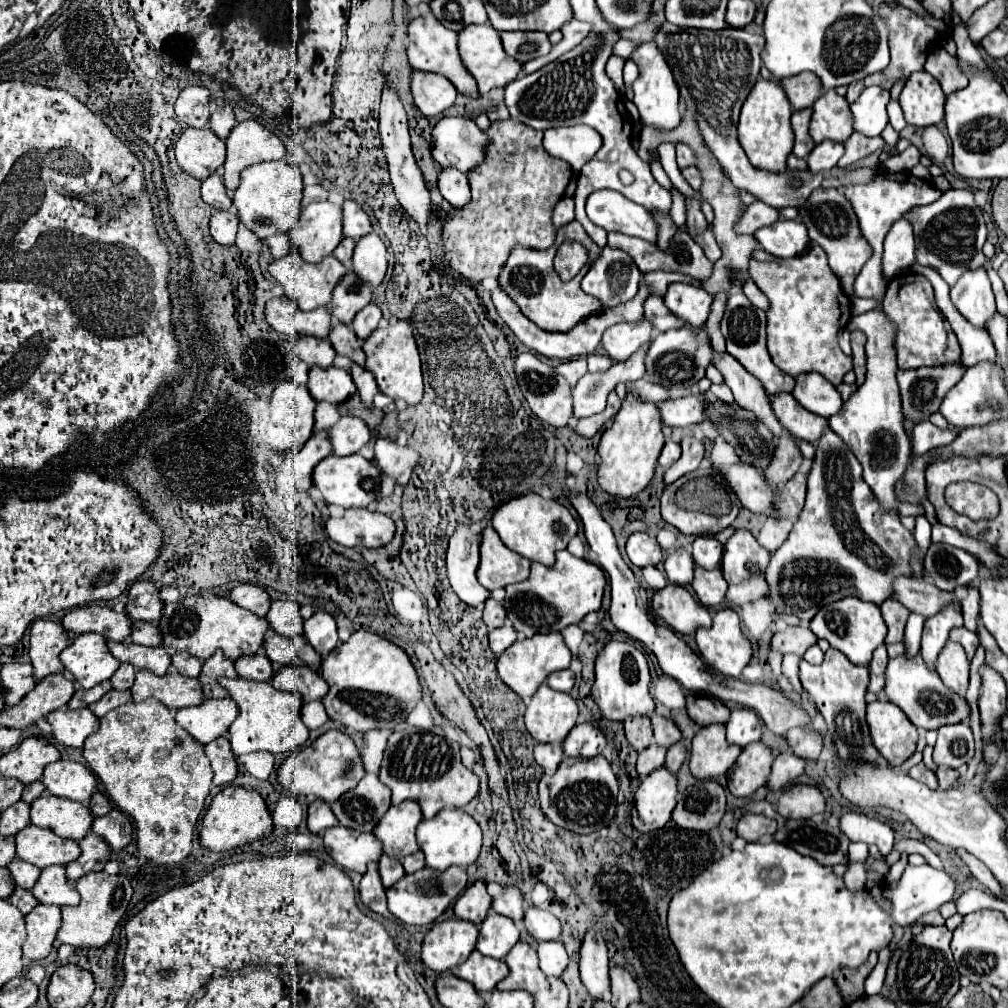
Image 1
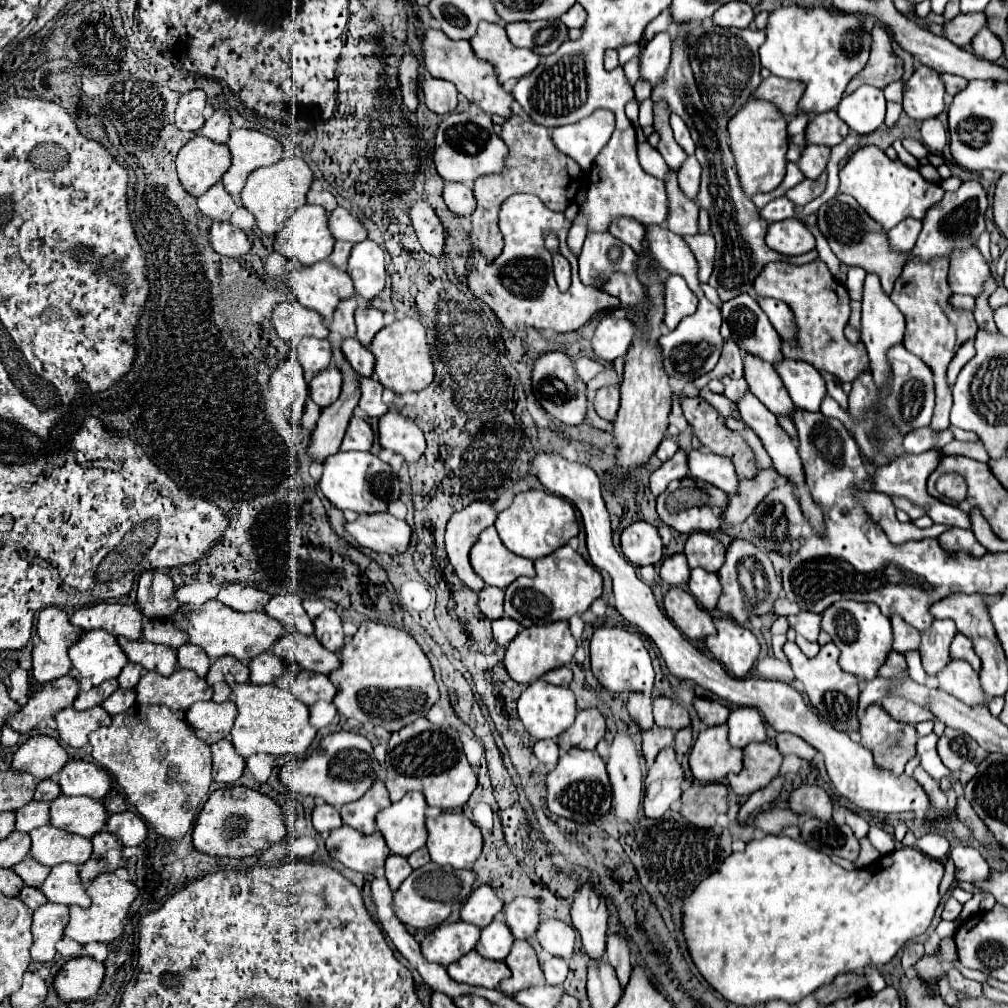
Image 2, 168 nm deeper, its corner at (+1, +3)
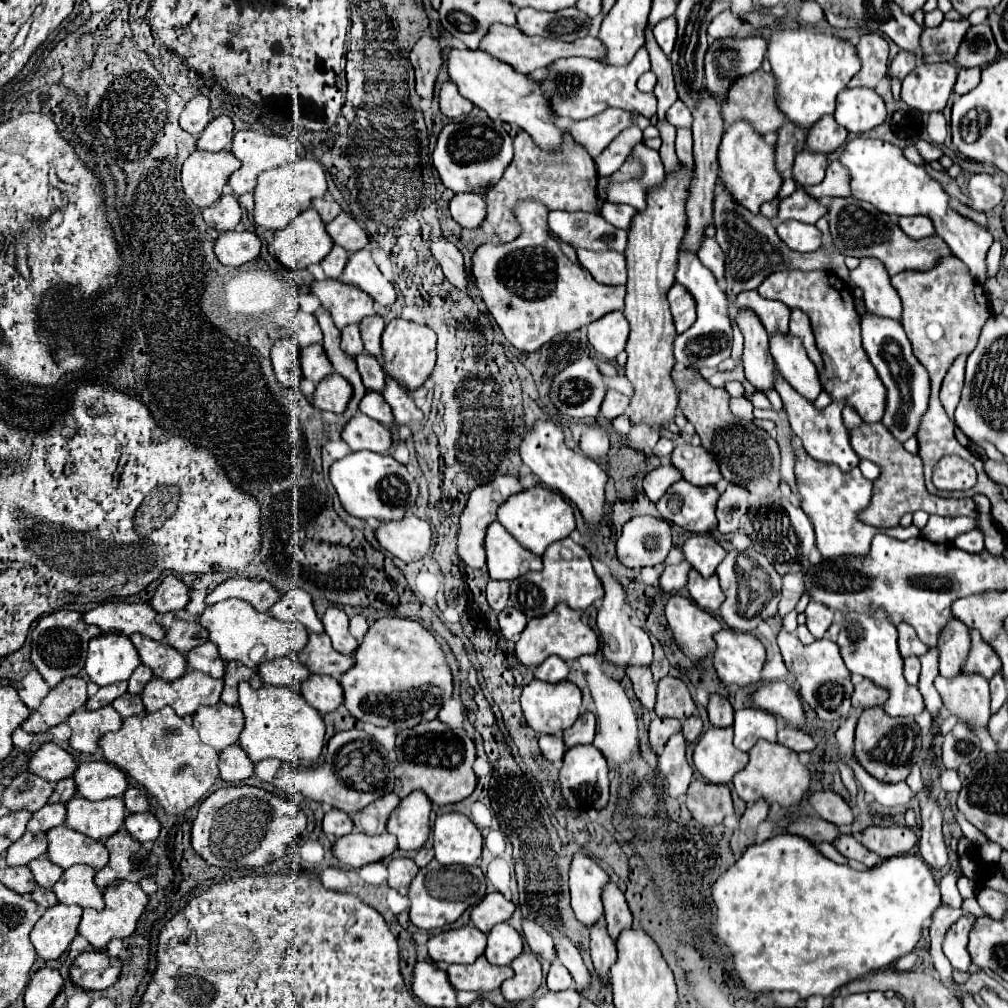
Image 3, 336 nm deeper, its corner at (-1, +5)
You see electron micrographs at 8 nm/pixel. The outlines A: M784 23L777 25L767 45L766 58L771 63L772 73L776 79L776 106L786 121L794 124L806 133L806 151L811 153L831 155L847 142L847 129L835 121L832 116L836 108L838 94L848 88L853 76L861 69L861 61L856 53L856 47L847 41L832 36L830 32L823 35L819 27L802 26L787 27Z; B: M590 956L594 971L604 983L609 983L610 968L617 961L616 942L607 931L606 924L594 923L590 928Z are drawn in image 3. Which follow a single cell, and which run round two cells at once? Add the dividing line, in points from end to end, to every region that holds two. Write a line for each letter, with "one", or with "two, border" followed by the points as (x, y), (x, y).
A: two, border (831, 116), (823, 116), (807, 133)
B: one

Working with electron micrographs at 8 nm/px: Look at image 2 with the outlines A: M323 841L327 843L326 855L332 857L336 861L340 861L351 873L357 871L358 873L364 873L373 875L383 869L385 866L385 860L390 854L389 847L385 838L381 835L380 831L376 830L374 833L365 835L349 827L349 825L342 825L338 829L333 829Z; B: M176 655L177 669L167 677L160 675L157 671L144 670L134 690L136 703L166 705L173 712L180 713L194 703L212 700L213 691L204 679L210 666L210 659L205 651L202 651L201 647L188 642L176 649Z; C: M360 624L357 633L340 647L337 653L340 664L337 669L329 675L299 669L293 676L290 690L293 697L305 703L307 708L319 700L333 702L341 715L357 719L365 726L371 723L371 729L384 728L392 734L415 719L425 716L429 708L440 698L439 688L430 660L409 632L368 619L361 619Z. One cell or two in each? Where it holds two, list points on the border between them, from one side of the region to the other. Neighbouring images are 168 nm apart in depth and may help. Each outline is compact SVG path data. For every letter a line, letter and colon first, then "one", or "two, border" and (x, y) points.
A: one
B: two, border (177, 668), (192, 669), (203, 678)
C: two, border (328, 675), (328, 679), (335, 687), (333, 701)

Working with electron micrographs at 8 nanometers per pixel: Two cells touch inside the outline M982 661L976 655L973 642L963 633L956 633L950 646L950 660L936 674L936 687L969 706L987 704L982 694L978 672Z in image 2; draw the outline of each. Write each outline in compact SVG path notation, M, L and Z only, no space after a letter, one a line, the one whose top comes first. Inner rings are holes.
M956 633L950 646L950 658L964 659L966 663L971 664L974 671L981 671L982 661L976 655L973 647L973 642L969 637L963 635L963 633Z
M950 658L946 667L936 674L939 679L936 687L969 706L987 704L987 698L982 694L978 671L964 659Z

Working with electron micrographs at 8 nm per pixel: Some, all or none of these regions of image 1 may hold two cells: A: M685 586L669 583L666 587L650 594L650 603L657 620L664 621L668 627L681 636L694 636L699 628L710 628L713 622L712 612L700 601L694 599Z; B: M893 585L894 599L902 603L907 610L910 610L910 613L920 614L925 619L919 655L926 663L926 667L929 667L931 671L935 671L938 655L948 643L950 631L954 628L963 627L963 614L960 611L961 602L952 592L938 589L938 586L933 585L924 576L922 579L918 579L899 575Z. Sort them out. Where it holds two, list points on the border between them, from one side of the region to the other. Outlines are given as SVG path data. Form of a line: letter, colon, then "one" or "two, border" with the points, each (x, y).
A: one
B: two, border (959, 608), (951, 604), (925, 619)

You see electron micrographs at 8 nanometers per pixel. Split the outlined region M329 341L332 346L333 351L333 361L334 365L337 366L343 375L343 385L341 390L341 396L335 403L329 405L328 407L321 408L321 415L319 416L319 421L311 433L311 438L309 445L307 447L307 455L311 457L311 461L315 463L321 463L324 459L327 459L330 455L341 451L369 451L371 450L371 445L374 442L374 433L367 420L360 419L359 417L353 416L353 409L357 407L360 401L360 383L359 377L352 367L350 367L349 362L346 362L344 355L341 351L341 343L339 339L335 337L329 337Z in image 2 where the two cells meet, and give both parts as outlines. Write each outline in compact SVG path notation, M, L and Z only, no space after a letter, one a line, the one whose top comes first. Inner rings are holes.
M329 337L329 341L332 346L334 365L341 370L343 375L343 385L339 399L337 399L335 403L332 403L332 405L321 408L321 415L318 418L319 421L317 421L314 431L311 432L310 442L307 447L307 455L311 457L311 461L315 463L321 463L324 459L327 459L327 457L340 450L341 442L344 439L351 417L354 417L353 409L357 407L361 397L359 383L360 375L357 374L354 369L350 367L349 362L346 362L346 359L344 359L344 355L340 348L342 341L335 339L335 337Z
M351 417L344 439L341 442L341 451L369 451L374 442L374 433L367 420Z

